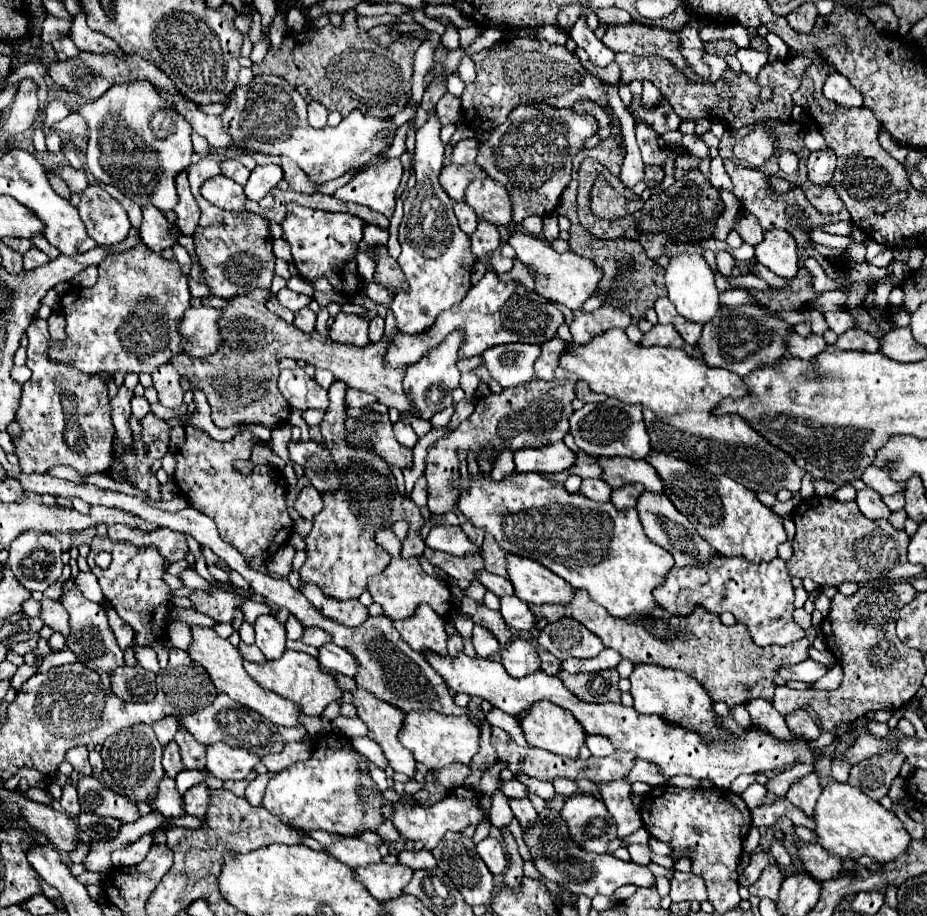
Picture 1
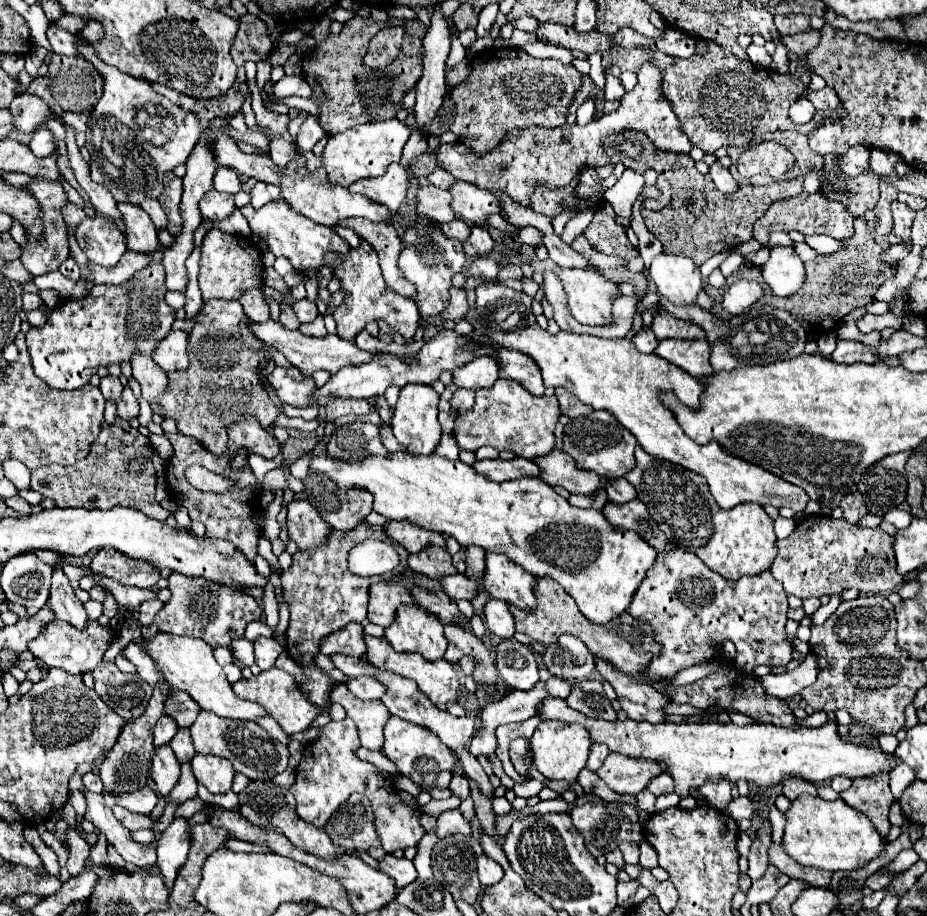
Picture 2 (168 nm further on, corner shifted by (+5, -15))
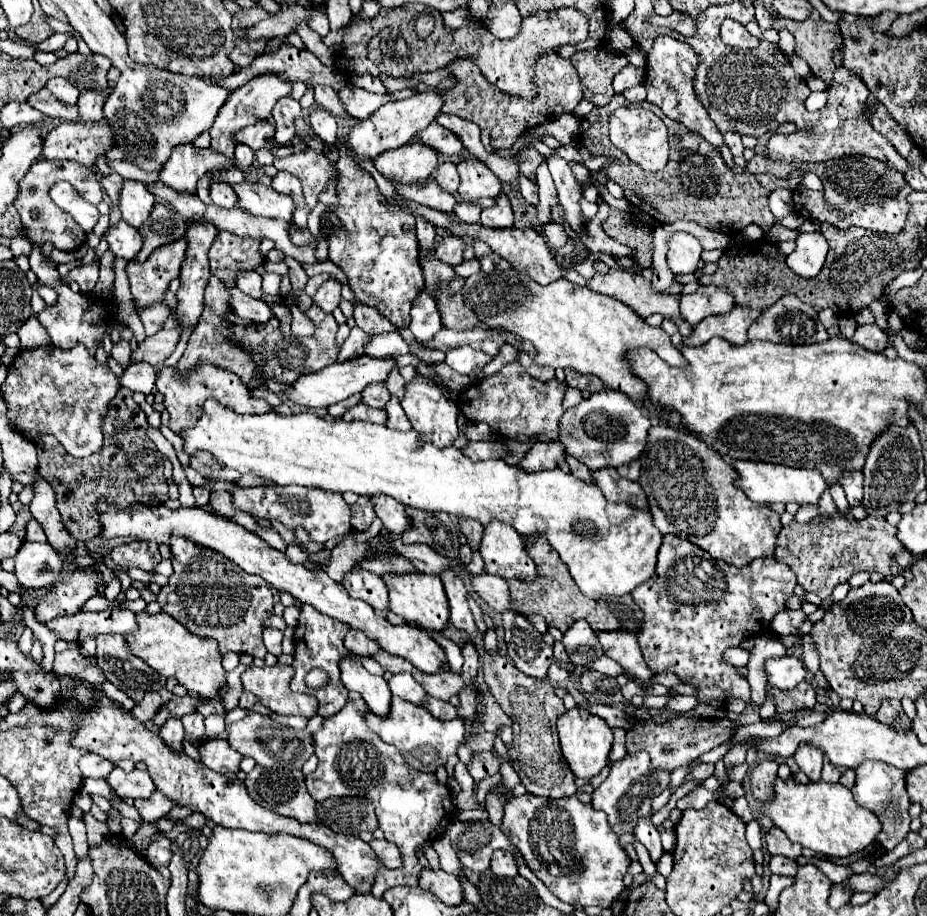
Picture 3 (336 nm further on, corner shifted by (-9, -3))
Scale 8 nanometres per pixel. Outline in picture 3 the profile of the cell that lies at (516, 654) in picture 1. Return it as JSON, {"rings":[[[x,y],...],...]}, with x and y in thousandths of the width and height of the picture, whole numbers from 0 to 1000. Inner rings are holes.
{"rings":[[[543,668],[540,670],[540,683],[543,683],[543,690],[545,690],[547,716],[551,718],[551,723],[556,725],[556,729],[562,731],[566,738],[588,742],[590,740],[590,729],[597,725],[597,707],[590,705],[586,701],[584,692],[577,690],[577,686],[573,683],[573,679],[566,672],[558,670],[558,668]]]}

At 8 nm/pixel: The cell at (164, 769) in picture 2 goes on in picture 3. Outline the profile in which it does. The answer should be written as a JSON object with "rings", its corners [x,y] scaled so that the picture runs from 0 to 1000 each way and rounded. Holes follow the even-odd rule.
{"rings":[[[182,784],[182,786],[172,795],[172,803],[180,810],[180,814],[184,814],[184,817],[191,819],[191,821],[197,819],[197,817],[195,817],[197,801],[200,801],[200,797],[197,797],[197,790],[195,790],[193,784]]]}

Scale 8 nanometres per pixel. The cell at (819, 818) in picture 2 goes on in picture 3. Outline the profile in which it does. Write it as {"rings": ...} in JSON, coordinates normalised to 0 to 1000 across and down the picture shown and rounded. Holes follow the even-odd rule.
{"rings":[[[851,847],[849,852],[836,852],[834,867],[834,873],[823,876],[821,886],[832,893],[832,897],[843,904],[853,919],[862,919],[866,926],[877,930],[912,937],[942,924],[946,910],[950,908],[948,893],[935,882],[922,878],[918,862],[907,856],[894,856],[888,852],[860,856]]]}

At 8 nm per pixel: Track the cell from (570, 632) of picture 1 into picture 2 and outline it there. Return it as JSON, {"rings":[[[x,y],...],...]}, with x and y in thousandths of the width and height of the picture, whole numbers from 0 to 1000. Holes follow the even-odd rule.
{"rings":[[[614,692],[603,694],[601,701],[588,707],[584,714],[586,727],[601,740],[612,745],[627,745],[642,731],[642,718],[633,705]]]}

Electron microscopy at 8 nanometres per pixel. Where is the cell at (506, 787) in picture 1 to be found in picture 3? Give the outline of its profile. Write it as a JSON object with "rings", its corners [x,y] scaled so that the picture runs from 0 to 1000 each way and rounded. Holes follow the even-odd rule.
{"rings":[[[463,760],[463,764],[461,764],[461,771],[458,771],[458,773],[461,773],[469,784],[474,784],[474,786],[487,786],[487,784],[493,782],[489,769],[478,766],[478,764],[471,764],[471,762],[465,762],[465,760]]]}

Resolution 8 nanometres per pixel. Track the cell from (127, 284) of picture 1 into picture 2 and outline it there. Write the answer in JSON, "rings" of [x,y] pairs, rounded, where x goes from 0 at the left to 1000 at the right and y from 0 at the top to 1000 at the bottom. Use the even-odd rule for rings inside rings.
{"rings":[[[161,288],[152,297],[146,297],[141,306],[128,312],[100,312],[94,323],[83,328],[70,328],[66,334],[55,338],[53,349],[44,358],[33,358],[29,362],[29,378],[33,386],[33,395],[38,408],[61,426],[81,426],[96,419],[98,410],[105,408],[107,400],[120,400],[131,395],[141,395],[143,384],[156,384],[156,389],[165,389],[165,380],[169,380],[172,371],[176,371],[187,352],[189,338],[178,330],[178,295],[176,288]]]}

